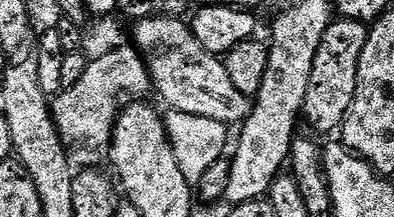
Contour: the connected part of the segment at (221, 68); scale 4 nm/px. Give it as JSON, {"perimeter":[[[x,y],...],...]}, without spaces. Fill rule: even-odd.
{"perimeter":[[[165,16],[140,18],[133,26],[133,45],[142,55],[153,89],[167,102],[170,110],[204,116],[222,122],[227,128],[237,127],[245,121],[251,112],[251,99],[244,92],[236,92],[225,61],[205,50],[183,19]]]}

